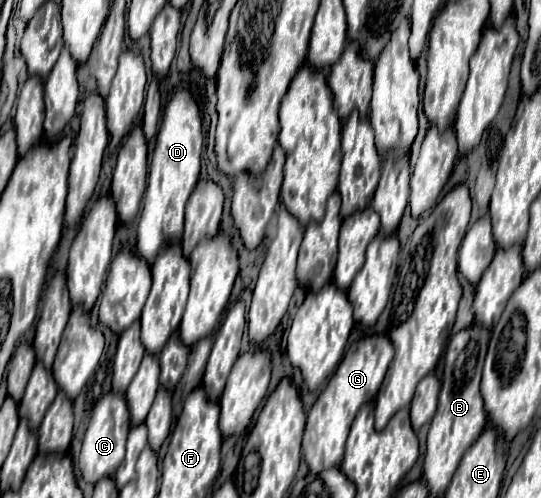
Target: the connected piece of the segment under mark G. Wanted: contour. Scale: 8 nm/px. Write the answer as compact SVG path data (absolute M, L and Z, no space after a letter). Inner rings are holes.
M372 335L357 342L356 350L348 349L345 358L341 360L337 372L331 376L325 390L319 394L317 402L307 414L307 426L303 436L303 454L311 470L321 472L341 462L345 440L349 436L351 422L361 408L361 404L369 402L387 372L387 366L393 359L393 345L388 335Z

